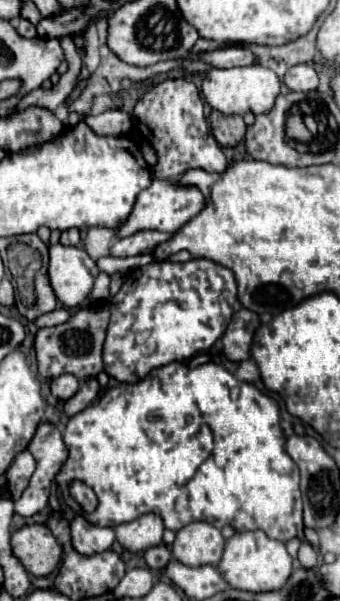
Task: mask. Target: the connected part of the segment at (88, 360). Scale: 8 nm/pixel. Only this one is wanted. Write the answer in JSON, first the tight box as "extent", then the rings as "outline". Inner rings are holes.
{"extent":[36,303,110,379],"outline":[[[96,303],[90,307],[76,309],[70,319],[56,327],[38,329],[36,333],[36,363],[40,377],[56,379],[64,373],[70,373],[78,379],[96,377],[104,371],[102,365],[102,345],[104,345],[104,331],[108,327],[110,317],[110,305],[108,303]]]}

